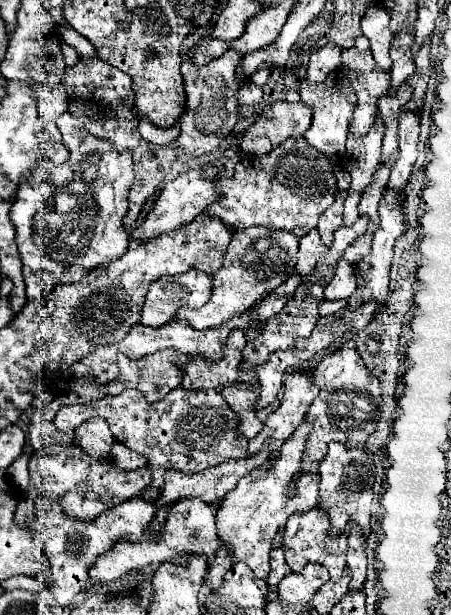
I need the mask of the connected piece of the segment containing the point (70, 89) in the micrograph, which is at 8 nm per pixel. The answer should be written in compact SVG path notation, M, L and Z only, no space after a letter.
M98 56L80 58L74 66L66 66L62 84L70 96L82 100L98 100L102 104L124 102L138 114L134 106L130 76L110 66L108 62L102 62Z

